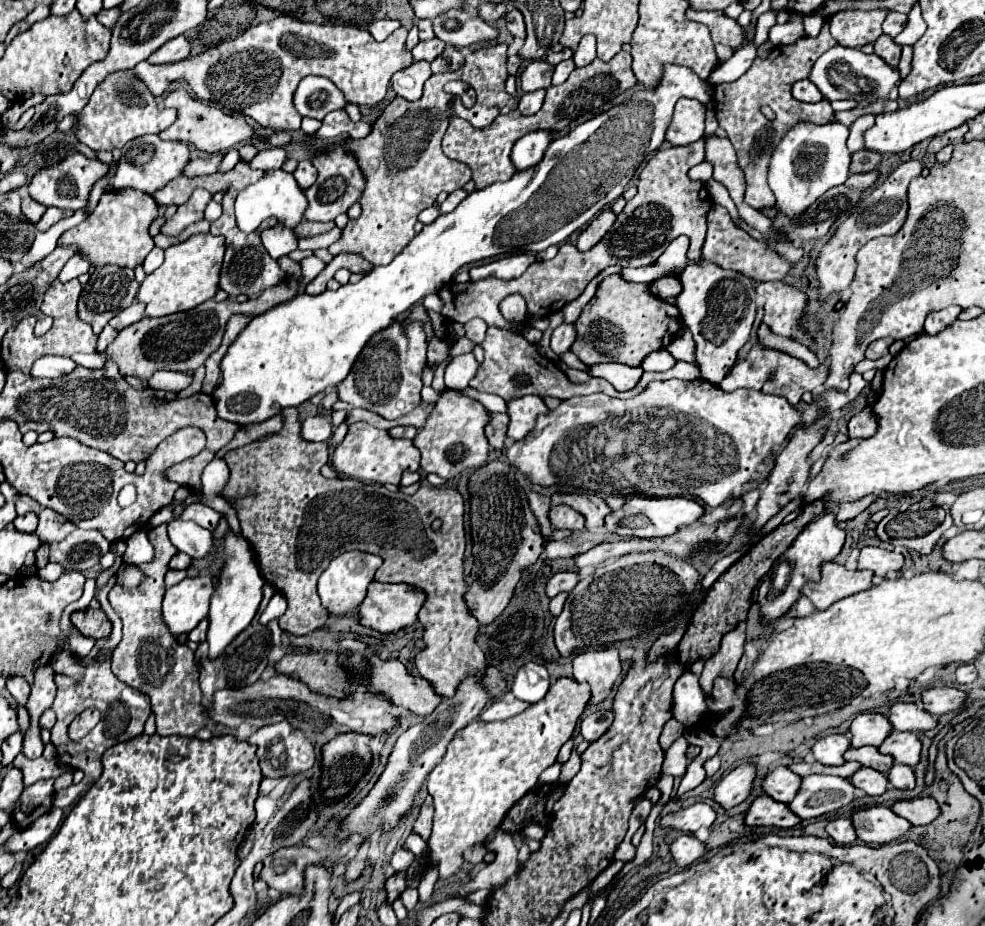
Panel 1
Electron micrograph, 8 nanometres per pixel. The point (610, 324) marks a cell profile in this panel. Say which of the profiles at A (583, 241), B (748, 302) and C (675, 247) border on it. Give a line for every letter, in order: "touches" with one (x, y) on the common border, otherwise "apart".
A: apart
B: touches (680, 313)
C: touches (631, 281)

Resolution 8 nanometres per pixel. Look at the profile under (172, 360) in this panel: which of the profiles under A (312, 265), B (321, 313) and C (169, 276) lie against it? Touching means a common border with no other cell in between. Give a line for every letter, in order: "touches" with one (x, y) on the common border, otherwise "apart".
A: touches (298, 286)
B: touches (274, 306)
C: touches (179, 311)

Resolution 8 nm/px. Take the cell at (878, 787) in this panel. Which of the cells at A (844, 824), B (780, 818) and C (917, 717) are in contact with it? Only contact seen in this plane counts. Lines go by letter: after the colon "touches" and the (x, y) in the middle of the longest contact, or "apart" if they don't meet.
A: apart
B: apart
C: apart

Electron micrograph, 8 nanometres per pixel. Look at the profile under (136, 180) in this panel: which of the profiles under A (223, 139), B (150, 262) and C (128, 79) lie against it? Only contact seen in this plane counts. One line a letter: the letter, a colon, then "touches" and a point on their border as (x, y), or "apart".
A: touches (174, 140)
B: apart
C: touches (137, 137)

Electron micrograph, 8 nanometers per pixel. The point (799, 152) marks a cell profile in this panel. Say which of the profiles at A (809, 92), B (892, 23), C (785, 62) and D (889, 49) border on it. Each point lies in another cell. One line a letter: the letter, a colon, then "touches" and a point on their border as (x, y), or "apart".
A: apart
B: apart
C: touches (775, 144)
D: apart

